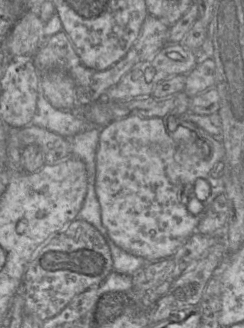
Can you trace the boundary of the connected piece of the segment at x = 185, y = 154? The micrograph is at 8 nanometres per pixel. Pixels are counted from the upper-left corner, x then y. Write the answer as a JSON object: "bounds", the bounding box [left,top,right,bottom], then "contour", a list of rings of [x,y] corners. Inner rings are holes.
{"bounds":[95,115,225,261],"contour":[[[129,115],[110,122],[100,129],[99,142],[96,150],[96,180],[95,192],[100,204],[101,221],[107,229],[109,237],[112,241],[124,251],[138,257],[142,257],[148,261],[158,261],[165,258],[171,258],[174,253],[180,248],[185,241],[196,231],[200,220],[205,215],[207,208],[219,194],[224,193],[225,183],[222,174],[222,163],[225,160],[225,148],[220,138],[216,138],[200,128],[193,122],[185,119],[182,116],[168,115],[167,117],[141,117],[138,115]],[[203,179],[209,185],[209,194],[204,200],[200,200],[203,205],[202,212],[192,214],[187,204],[189,197],[184,193],[184,188],[187,185],[193,184],[196,180]]]}

